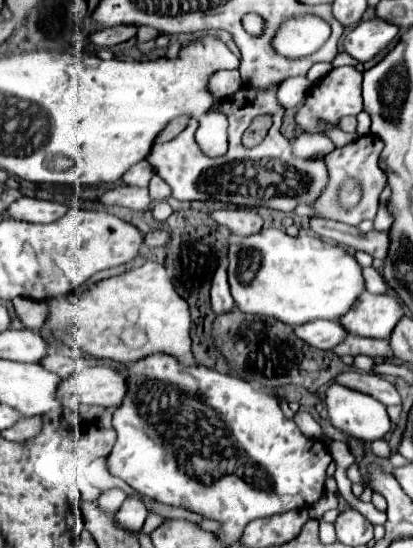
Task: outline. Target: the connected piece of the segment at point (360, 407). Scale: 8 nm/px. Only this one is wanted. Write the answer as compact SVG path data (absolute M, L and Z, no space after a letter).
M331 384L325 390L325 408L333 428L363 440L379 440L391 430L387 410L375 398Z

